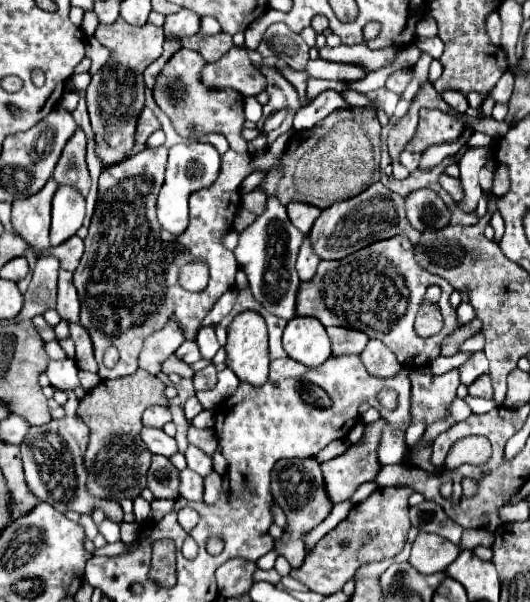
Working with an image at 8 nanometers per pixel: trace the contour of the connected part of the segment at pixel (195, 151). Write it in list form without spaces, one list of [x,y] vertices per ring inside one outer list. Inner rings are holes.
[[[190,141],[190,143],[180,143],[170,149],[168,157],[168,167],[166,167],[166,181],[160,189],[158,195],[158,221],[162,229],[168,233],[182,235],[188,227],[188,197],[204,187],[210,187],[220,173],[220,153],[206,143]]]

